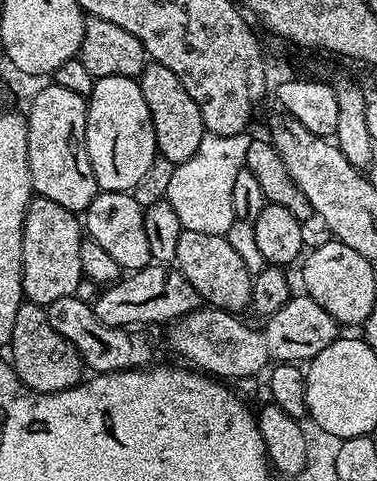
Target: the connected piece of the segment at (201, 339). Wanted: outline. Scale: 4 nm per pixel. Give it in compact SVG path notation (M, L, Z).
M306 294L292 295L279 310L270 315L261 330L255 330L247 326L236 313L221 310L217 307L201 306L189 314L185 314L181 319L176 320L169 327L167 336L170 346L183 358L189 360L192 367L203 371L219 380L235 380L247 378L262 372L272 364L282 362L292 362L299 364L308 362L318 355L327 345L331 344L340 335L341 328L339 323L331 317L329 312L324 311L315 300Z

